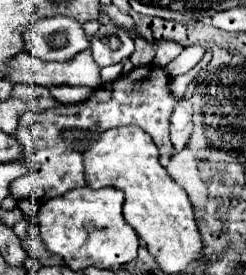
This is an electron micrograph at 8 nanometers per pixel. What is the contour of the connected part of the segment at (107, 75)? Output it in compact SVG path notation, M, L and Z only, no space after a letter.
M123 62L101 69L102 84L115 81L122 72Z

